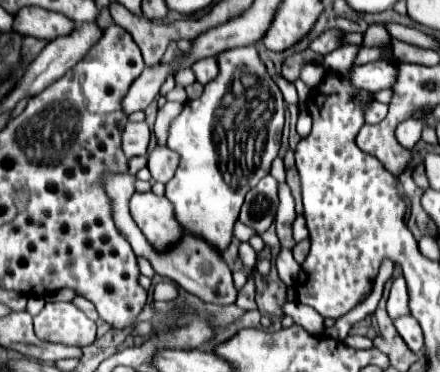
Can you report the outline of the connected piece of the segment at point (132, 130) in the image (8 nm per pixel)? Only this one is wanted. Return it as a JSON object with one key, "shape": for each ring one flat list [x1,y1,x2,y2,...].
{"shape":[[129,122,123,130,121,148,127,154,127,158,143,156,147,152,149,138,151,138,151,132,149,132,149,126,145,122]]}

